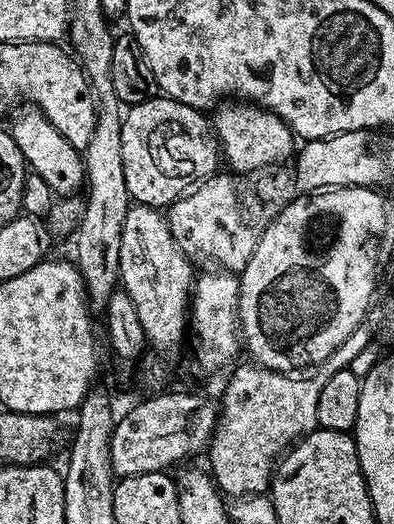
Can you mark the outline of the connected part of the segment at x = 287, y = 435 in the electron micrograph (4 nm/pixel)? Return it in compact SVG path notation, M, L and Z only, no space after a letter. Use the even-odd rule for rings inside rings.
M364 322L352 330L352 334L348 334L344 343L336 346L328 358L317 361L315 368L318 369L311 376L277 372L253 362L239 363L233 369L235 372L231 374L220 397L218 423L208 447L208 471L227 497L256 496L269 489L275 467L283 453L318 427L316 406L320 402L320 390L324 390L324 382L328 382L332 374L353 366L356 358L360 358L360 354L371 347L370 339L373 336L369 323Z

